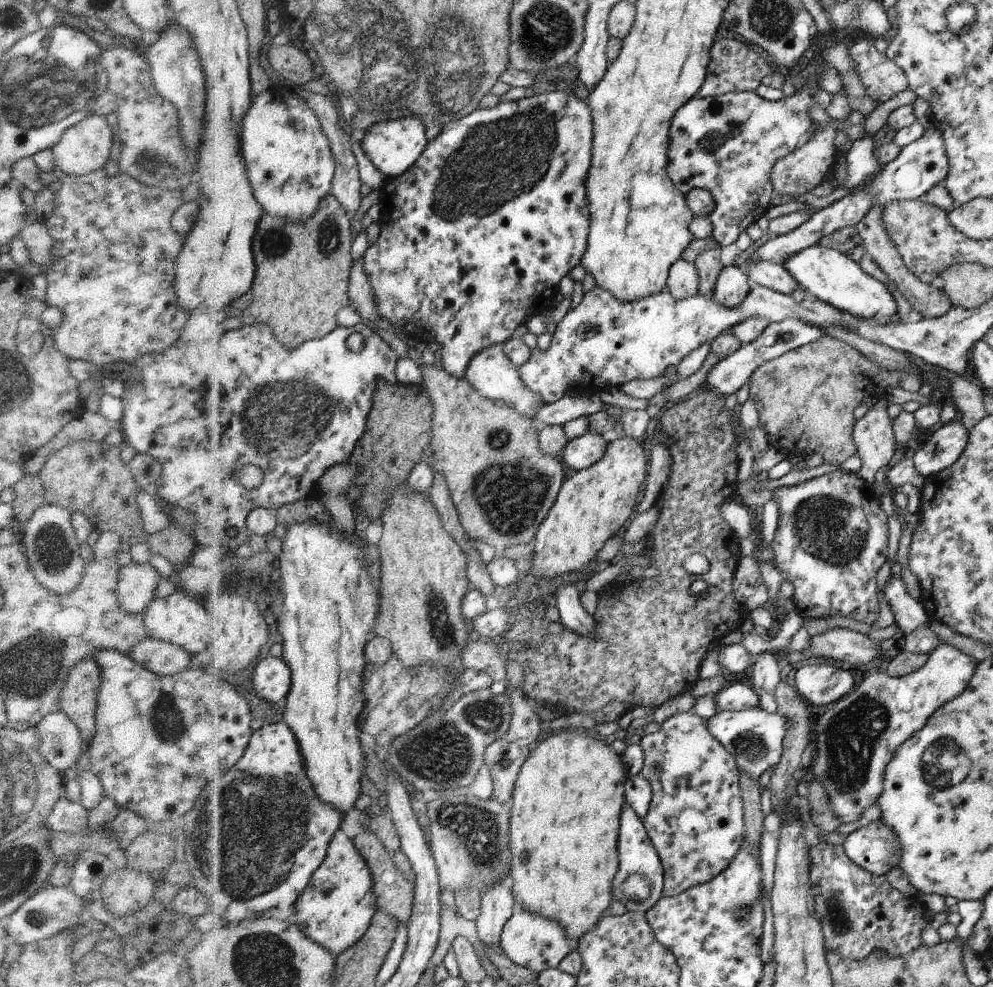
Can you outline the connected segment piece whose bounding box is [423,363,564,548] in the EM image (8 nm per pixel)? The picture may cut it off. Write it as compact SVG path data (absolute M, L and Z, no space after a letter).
M423 364L425 372L425 385L431 390L433 403L435 406L435 415L433 418L434 440L433 448L435 449L435 458L431 462L436 472L442 471L448 479L449 485L453 490L455 503L458 507L459 521L464 527L466 534L472 539L481 540L489 544L493 548L508 548L516 546L516 544L528 544L536 534L538 527L542 524L545 516L549 513L552 505L555 503L558 490L564 482L564 470L562 464L556 460L556 457L544 454L540 449L540 434L536 429L532 428L532 420L526 415L521 415L516 409L507 405L504 401L490 400L488 397L482 396L464 377L448 374L446 368L438 368L434 365Z

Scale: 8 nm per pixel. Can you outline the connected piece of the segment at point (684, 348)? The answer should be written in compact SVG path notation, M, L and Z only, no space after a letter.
M758 284L755 285L753 292L746 297L746 300L734 308L722 306L713 299L700 294L690 298L675 299L668 290L637 299L631 303L621 303L617 300L616 295L611 295L609 291L595 286L591 291L584 294L580 304L576 308L569 310L563 320L553 328L553 337L548 350L532 349L528 362L525 362L518 370L520 370L522 382L525 382L525 385L541 396L546 403L560 401L565 394L570 394L570 392L574 396L592 395L595 392L600 393L602 390L606 390L608 386L620 388L625 382L634 379L658 378L664 374L664 370L668 366L678 365L687 354L690 354L703 342L712 342L716 337L728 332L730 328L733 328L740 321L750 317L765 318L770 323L780 322L787 318L798 319L806 324L817 326L826 335L853 346L868 360L882 365L888 371L898 371L909 367L918 368L915 365L913 366L905 352L868 340L866 337L862 338L857 332L849 329L843 323L845 315L841 310L827 302L820 300L810 302L804 299L801 303L796 303L790 295L779 293Z

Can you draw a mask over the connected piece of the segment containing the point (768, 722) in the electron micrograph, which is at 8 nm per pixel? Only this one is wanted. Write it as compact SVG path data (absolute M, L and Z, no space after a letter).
M756 706L743 711L720 711L707 720L714 738L737 759L738 768L751 779L759 779L765 770L775 767L784 756L785 734L789 732L789 719L778 711L768 713Z

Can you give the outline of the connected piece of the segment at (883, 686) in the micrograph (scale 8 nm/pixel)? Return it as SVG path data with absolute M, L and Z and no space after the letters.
M941 642L929 654L929 659L922 668L901 677L891 676L887 672L872 674L863 682L858 681L852 692L837 700L832 708L826 709L818 718L816 722L818 756L812 769L806 771L806 776L820 781L828 795L832 812L842 823L861 820L862 812L868 806L876 804L874 800L880 797L885 789L885 770L889 762L910 737L925 728L929 718L934 716L942 705L965 692L970 686L975 670L974 659L970 655L958 650L953 644Z

